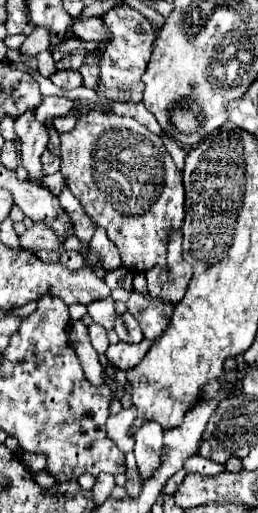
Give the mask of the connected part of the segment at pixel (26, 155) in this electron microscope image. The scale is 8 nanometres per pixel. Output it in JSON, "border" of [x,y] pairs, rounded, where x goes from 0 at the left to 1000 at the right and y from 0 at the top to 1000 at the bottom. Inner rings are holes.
{"border":[[[93,218],[85,226],[62,230],[62,261],[70,261],[70,292],[78,292],[78,320],[109,331],[109,351],[124,359],[163,359],[163,347],[178,343],[163,331],[163,296],[178,292],[186,281],[186,261],[171,257],[171,242],[140,238],[132,218]]]}

